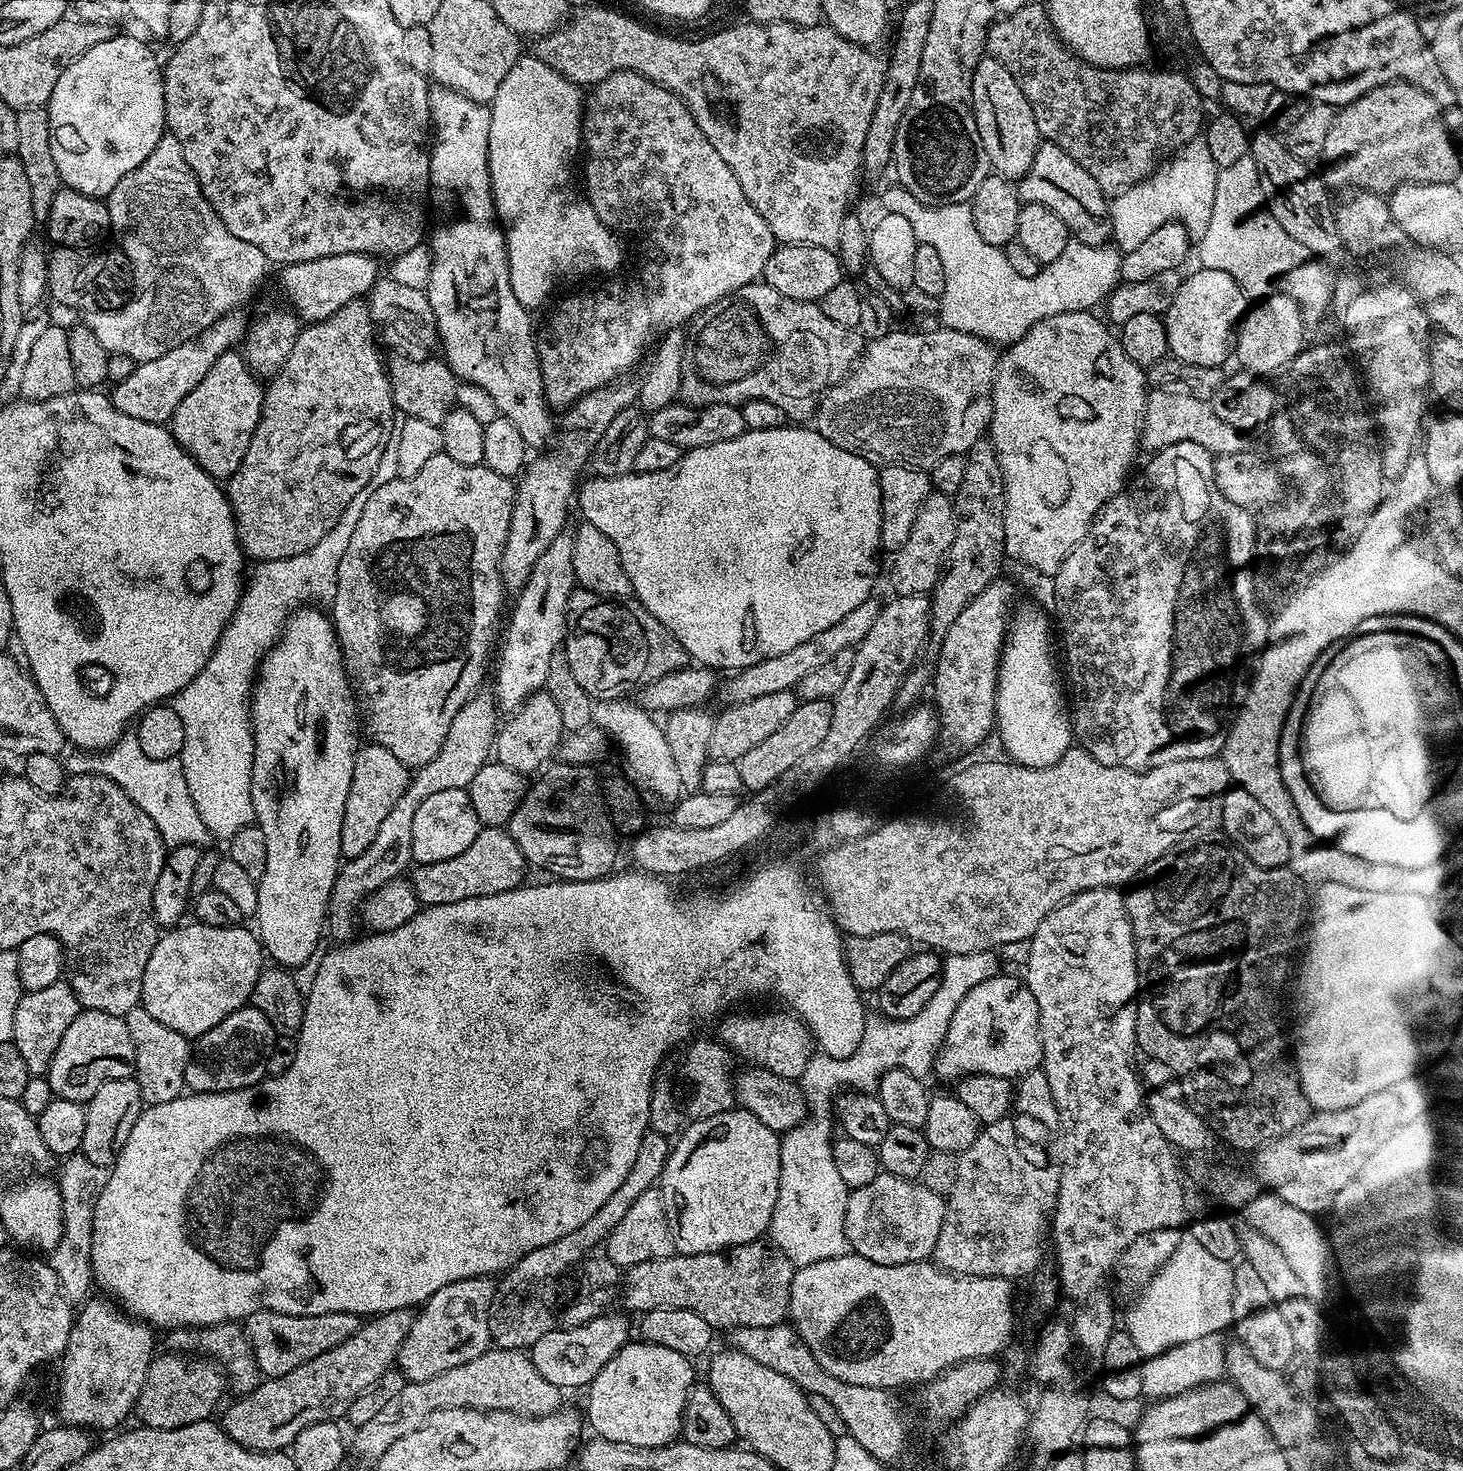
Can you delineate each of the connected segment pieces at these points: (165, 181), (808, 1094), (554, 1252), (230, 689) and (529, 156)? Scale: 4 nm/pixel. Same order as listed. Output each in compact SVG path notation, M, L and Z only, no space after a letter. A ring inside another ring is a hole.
M171 134L164 135L158 142L158 146L154 146L154 150L150 150L150 158L146 158L146 162L142 162L142 166L130 170L130 174L126 174L126 178L122 178L122 182L118 182L118 186L114 186L114 190L106 197L106 203L110 210L111 235L116 236L115 243L120 251L126 254L132 267L132 295L128 303L123 304L120 308L92 310L87 313L88 328L94 330L94 338L98 338L98 342L102 342L102 346L110 354L114 352L130 354L130 358L134 358L138 362L162 358L162 354L166 354L166 350L174 350L174 346L194 338L199 332L206 330L214 322L218 322L218 318L222 318L227 312L235 312L244 306L240 304L246 303L251 298L252 291L259 286L260 279L264 276L264 271L270 268L270 262L264 257L262 250L258 250L258 246L250 246L250 242L242 242L242 238L234 238L234 234L230 234L230 230L226 230L222 218L218 218L218 214L212 209L210 202L206 202L190 166L182 154L182 145L179 144L178 138L174 138Z
M995 951L990 952L975 952L974 954L954 954L953 956L945 955L942 960L942 967L940 969L940 985L936 993L930 998L930 1002L926 1002L926 1006L922 1006L922 1010L918 1010L918 1014L914 1014L914 1018L906 1018L905 1020L889 1020L883 1014L869 1015L864 1022L864 1029L862 1030L862 1042L858 1042L858 1050L854 1050L854 1054L850 1058L834 1058L833 1056L825 1056L823 1054L813 1054L808 1059L806 1070L800 1075L799 1085L804 1091L804 1097L808 1103L808 1119L804 1123L794 1126L788 1132L780 1136L780 1189L778 1190L778 1202L774 1206L774 1214L772 1221L768 1227L767 1235L770 1237L771 1243L782 1254L786 1254L786 1258L790 1258L790 1262L796 1268L808 1266L810 1262L822 1262L825 1258L838 1258L839 1256L849 1255L850 1249L848 1247L848 1239L846 1238L846 1202L848 1201L849 1188L846 1182L842 1182L842 1178L838 1174L838 1166L834 1166L834 1154L832 1153L832 1141L834 1139L834 1097L841 1090L872 1090L877 1087L880 1081L880 1076L884 1072L894 1070L902 1070L908 1074L912 1074L914 1078L920 1079L923 1082L927 1081L928 1075L931 1077L934 1072L934 1065L936 1063L936 1052L942 1046L942 1042L946 1036L946 1030L950 1026L950 1018L954 1018L954 1010L958 1010L958 1002L962 1002L962 998L966 998L966 994L970 994L970 990L974 990L974 986L978 986L978 982L986 982L986 978L997 975L998 968L996 968Z
M651 1130L645 1132L642 1142L638 1142L638 1158L634 1158L634 1166L630 1166L630 1174L626 1174L626 1182L622 1182L622 1186L618 1186L618 1190L614 1190L614 1194L610 1194L610 1198L606 1198L602 1210L598 1210L598 1214L594 1214L594 1218L590 1218L590 1222L586 1222L578 1230L574 1230L574 1234L566 1234L566 1238L558 1238L558 1242L550 1242L550 1246L538 1246L530 1254L523 1256L517 1264L513 1264L498 1280L504 1287L504 1296L508 1294L506 1290L510 1286L512 1288L535 1286L539 1289L543 1284L550 1283L555 1276L562 1275L567 1270L568 1264L577 1263L576 1265L579 1265L591 1253L588 1251L595 1244L603 1245L607 1241L608 1235L614 1230L614 1226L618 1226L618 1222L622 1222L622 1218L626 1218L626 1210L630 1210L630 1206L634 1206L634 1198L641 1196L647 1188L653 1187L659 1181L668 1161L669 1151L669 1137Z
M363 488L354 494L334 530L318 546L290 558L261 560L251 565L252 573L250 568L240 604L220 635L212 656L199 674L171 697L170 707L182 718L182 730L186 730L186 742L178 757L186 774L186 786L190 786L190 798L194 798L194 806L198 806L198 814L202 814L202 822L206 822L213 837L233 836L255 821L250 697L260 661L276 646L284 623L296 609L320 602L316 600L331 601L336 593L338 562L342 562L342 554L346 554L346 546L350 546L350 537L358 527L358 518L366 510L368 493L369 489Z
M524 54L502 78L498 94L490 101L490 136L488 142L488 174L492 202L499 227L504 230L508 251L508 273L514 298L523 308L535 310L552 292L555 276L584 276L587 272L612 272L620 264L617 233L607 228L592 212L591 204L576 197L572 189L572 155L582 148L581 89L558 70L546 66L535 55Z

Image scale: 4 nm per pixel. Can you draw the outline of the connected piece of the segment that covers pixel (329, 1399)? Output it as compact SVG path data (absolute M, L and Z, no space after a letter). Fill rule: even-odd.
M399 1308L389 1312L377 1312L375 1316L365 1319L357 1332L350 1334L346 1342L338 1342L334 1350L326 1350L326 1354L318 1354L318 1358L310 1358L302 1366L290 1370L290 1374L282 1374L261 1379L258 1390L233 1399L228 1409L225 1407L222 1427L224 1433L234 1442L246 1446L255 1452L279 1452L291 1449L294 1438L306 1430L306 1426L314 1426L318 1420L336 1420L347 1417L350 1402L361 1396L365 1390L372 1388L396 1364L396 1355L400 1353L406 1334L410 1334L410 1326L414 1319L413 1309Z

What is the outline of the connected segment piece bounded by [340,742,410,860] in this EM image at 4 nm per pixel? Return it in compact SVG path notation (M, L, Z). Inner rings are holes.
M371 742L357 747L354 758L354 778L350 778L350 794L346 794L346 810L342 814L342 842L340 855L344 860L358 858L378 834L378 825L390 814L394 802L402 798L408 788L410 770L390 750Z

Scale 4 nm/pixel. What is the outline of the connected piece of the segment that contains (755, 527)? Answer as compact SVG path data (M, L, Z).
M785 426L774 430L754 430L749 428L738 438L730 438L730 442L714 442L710 446L687 449L680 455L678 462L674 462L674 466L670 466L670 470L632 472L627 476L593 475L591 479L588 481L585 479L579 485L578 491L574 496L575 503L577 505L580 503L580 512L584 515L583 519L587 523L598 526L598 530L602 530L602 534L606 534L606 538L610 538L610 542L614 542L614 546L618 546L618 554L622 558L622 570L626 570L626 578L630 578L632 596L639 600L642 607L650 610L650 614L654 614L654 618L658 618L658 622L662 622L662 626L666 626L666 630L670 630L670 634L674 634L674 638L678 638L678 642L687 650L689 657L697 665L717 670L723 670L723 668L739 670L746 666L754 666L754 662L762 662L766 658L774 658L778 654L786 654L786 650L794 650L794 646L799 646L801 642L806 642L806 638L814 638L814 634L822 634L822 630L826 630L829 626L834 626L834 622L839 622L840 619L846 618L846 614L850 614L850 610L855 610L858 606L862 606L862 602L866 602L873 595L872 587L876 584L876 552L879 553L881 551L882 494L880 493L880 473L877 465L866 462L866 458L862 458L858 454L850 454L846 450L834 446L834 442L822 438L822 434L811 427Z

